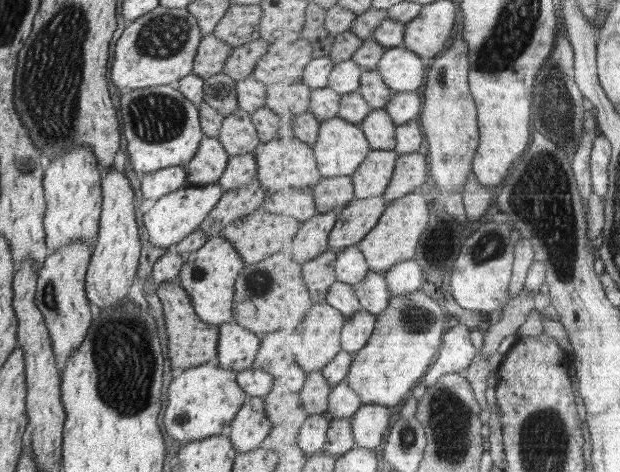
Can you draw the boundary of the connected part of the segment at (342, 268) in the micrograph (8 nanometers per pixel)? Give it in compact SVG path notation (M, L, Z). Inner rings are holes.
M359 245L351 246L340 252L337 274L341 281L356 285L365 280L371 271L367 255Z

